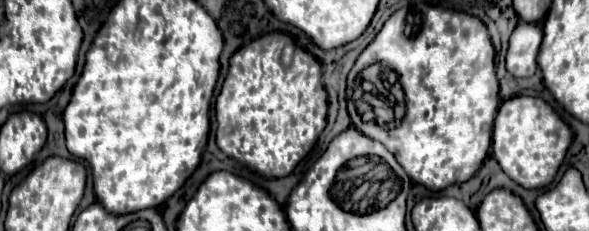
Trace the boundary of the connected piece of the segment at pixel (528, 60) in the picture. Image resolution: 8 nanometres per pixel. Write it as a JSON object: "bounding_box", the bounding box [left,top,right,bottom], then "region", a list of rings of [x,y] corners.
{"bounding_box":[506,22,542,78],"region":[[[518,22],[508,42],[508,54],[506,54],[508,72],[516,78],[532,76],[538,68],[536,58],[540,44],[542,44],[542,28],[538,24]]]}

